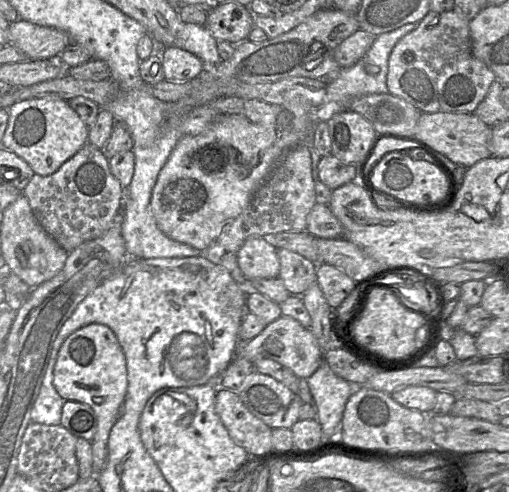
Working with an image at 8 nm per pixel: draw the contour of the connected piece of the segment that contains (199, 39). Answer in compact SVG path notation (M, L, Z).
M185 23L174 47L196 55L206 67L214 67L222 61L217 50L217 40L206 26Z

